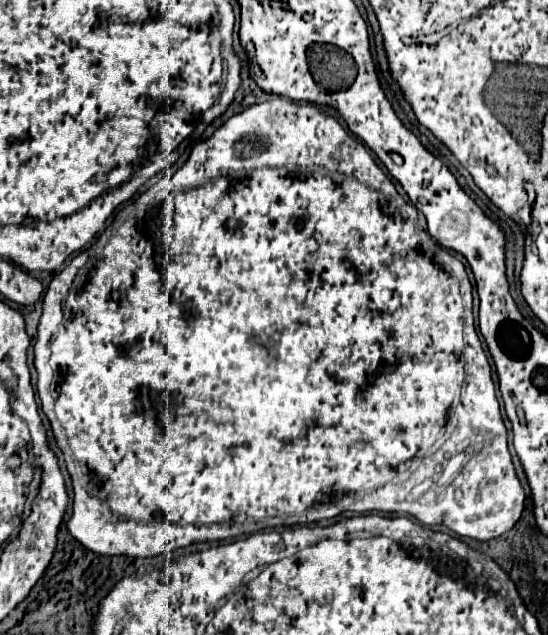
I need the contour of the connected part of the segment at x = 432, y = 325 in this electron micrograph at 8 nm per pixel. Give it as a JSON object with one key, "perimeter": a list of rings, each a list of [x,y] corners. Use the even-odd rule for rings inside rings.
{"perimeter":[[[274,98],[268,102],[260,102],[254,104],[250,108],[246,108],[240,114],[234,114],[230,120],[226,120],[210,138],[198,142],[188,160],[184,162],[182,168],[178,168],[174,172],[172,178],[160,178],[154,186],[150,186],[146,192],[142,192],[132,204],[128,204],[126,208],[122,208],[112,224],[100,234],[100,238],[86,248],[84,252],[76,254],[72,258],[72,262],[52,278],[52,282],[48,284],[48,290],[44,294],[44,302],[42,302],[42,318],[37,328],[37,337],[34,345],[34,365],[38,373],[36,390],[41,400],[41,410],[48,416],[50,426],[52,426],[52,434],[56,438],[58,448],[64,454],[64,462],[66,468],[72,476],[72,484],[74,484],[74,504],[72,504],[72,518],[66,522],[70,534],[88,550],[96,552],[96,554],[108,554],[108,556],[116,556],[116,554],[124,554],[124,556],[134,556],[134,558],[144,558],[144,556],[158,556],[164,552],[172,552],[176,548],[188,546],[192,542],[202,542],[202,540],[224,540],[230,536],[242,536],[242,534],[252,534],[254,532],[254,524],[266,522],[270,520],[270,528],[272,526],[294,526],[294,524],[310,524],[310,522],[318,522],[318,520],[326,520],[326,518],[334,518],[342,512],[370,512],[370,510],[380,510],[380,512],[404,512],[404,514],[412,514],[414,518],[418,518],[422,524],[444,524],[450,530],[454,530],[460,536],[468,536],[480,542],[492,540],[504,532],[508,532],[520,518],[522,508],[524,508],[524,490],[520,486],[520,480],[516,476],[516,470],[512,466],[512,458],[506,446],[506,426],[502,422],[500,416],[500,406],[496,400],[496,388],[492,382],[492,372],[490,372],[490,364],[488,358],[482,350],[480,338],[476,330],[474,330],[474,320],[472,320],[472,284],[468,280],[466,268],[464,264],[454,258],[450,252],[428,252],[422,250],[424,242],[422,236],[416,230],[416,224],[412,222],[412,218],[408,216],[408,212],[412,212],[412,206],[408,202],[404,202],[404,198],[396,192],[394,184],[390,182],[390,178],[380,170],[380,166],[374,162],[374,158],[368,154],[368,150],[352,136],[348,134],[334,116],[318,110],[316,106],[300,106],[296,102],[290,102],[286,98]],[[56,376],[56,402],[54,404],[54,412],[52,408],[42,408],[42,390],[50,390],[52,396],[51,384]],[[455,454],[464,454],[464,460],[460,462],[458,474],[454,476],[454,480],[450,482],[450,490],[436,490],[436,500],[434,502],[412,502],[408,500],[410,490],[418,484],[414,478],[410,478],[414,474],[412,466],[416,466],[416,462],[428,462],[430,468],[434,468],[440,464],[445,464],[447,460]]]}

